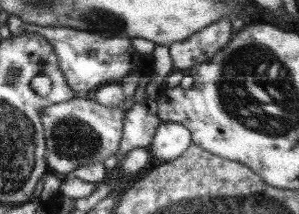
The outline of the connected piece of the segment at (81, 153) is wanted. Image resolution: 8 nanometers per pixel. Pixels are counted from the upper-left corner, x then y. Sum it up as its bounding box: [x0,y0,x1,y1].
[39,96,126,176]

